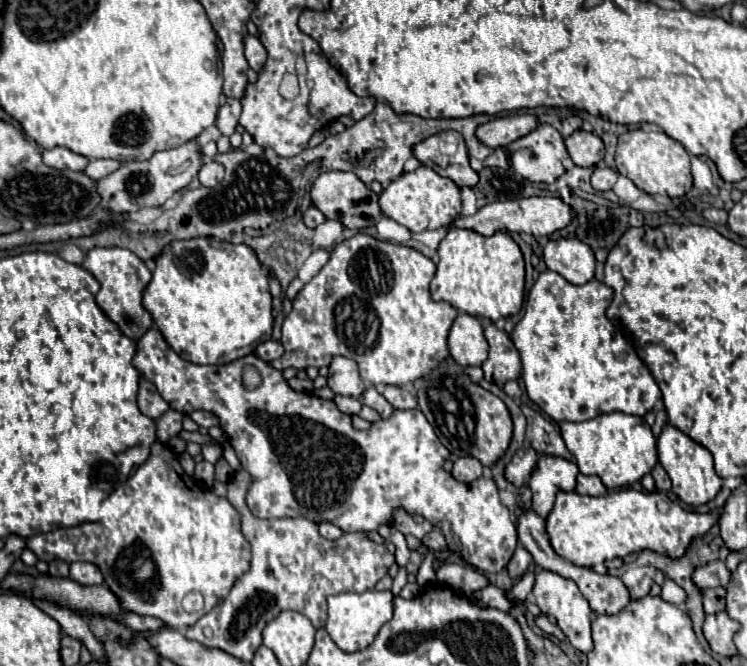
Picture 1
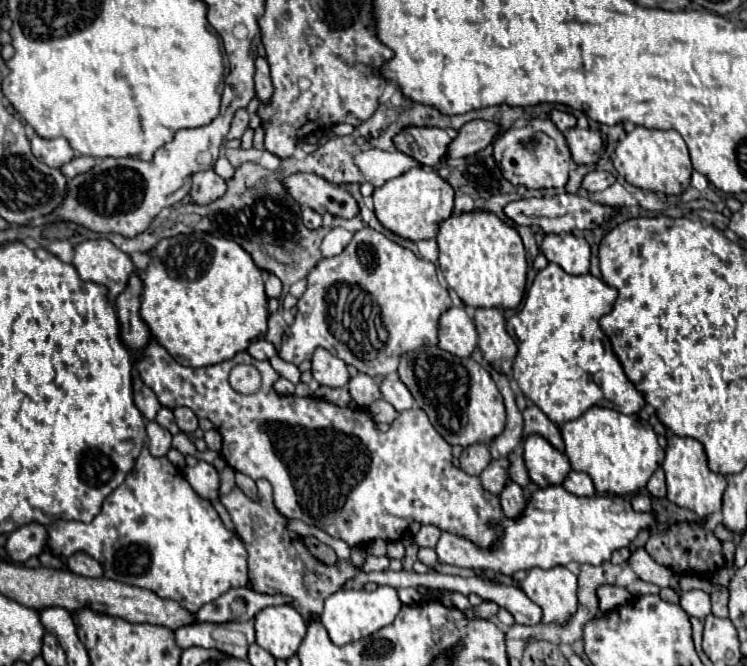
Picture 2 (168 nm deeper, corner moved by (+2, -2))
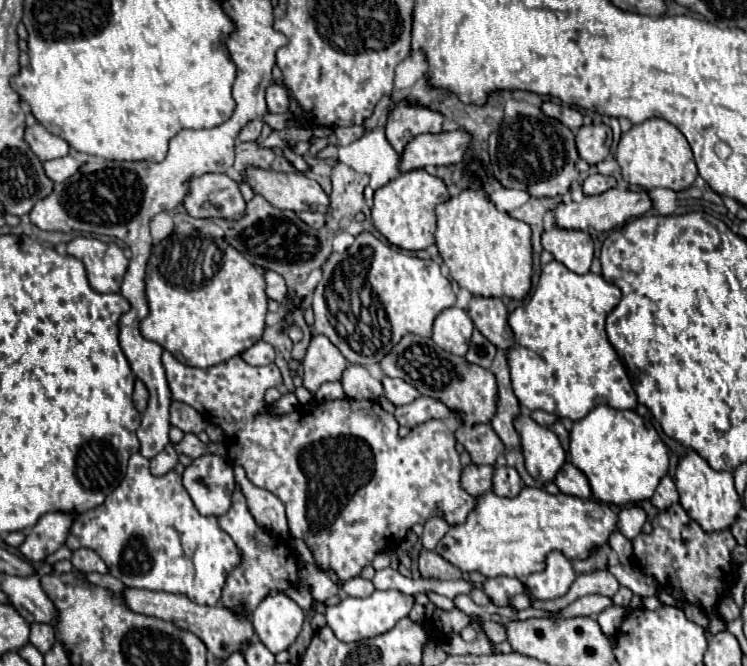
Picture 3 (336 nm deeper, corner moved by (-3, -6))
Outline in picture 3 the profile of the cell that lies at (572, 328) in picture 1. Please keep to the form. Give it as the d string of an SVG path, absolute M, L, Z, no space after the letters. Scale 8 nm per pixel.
M556 260L542 268L540 282L526 308L518 306L508 318L508 324L516 338L516 346L510 350L508 366L514 394L522 406L526 406L528 410L544 410L558 418L570 418L574 422L582 420L582 416L586 416L598 404L608 404L618 410L636 410L636 392L630 384L622 360L618 360L618 354L608 342L604 328L606 316L616 308L620 298L620 288L608 284L598 274L588 272L578 276Z

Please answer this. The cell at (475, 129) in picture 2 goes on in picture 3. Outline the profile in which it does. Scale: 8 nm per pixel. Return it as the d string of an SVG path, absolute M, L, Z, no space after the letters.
M466 130L416 136L402 154L402 172L424 166L458 164L472 146L472 134Z

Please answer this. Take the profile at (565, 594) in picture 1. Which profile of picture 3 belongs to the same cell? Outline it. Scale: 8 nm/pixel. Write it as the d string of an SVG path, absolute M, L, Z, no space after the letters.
M550 552L546 558L546 572L530 574L526 586L540 600L556 600L570 590L574 580L576 572L572 568L572 562L566 560L560 552Z

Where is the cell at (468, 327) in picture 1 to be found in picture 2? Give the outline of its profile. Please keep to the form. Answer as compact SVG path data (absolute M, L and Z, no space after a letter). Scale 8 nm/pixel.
M451 306L439 320L439 348L455 356L471 356L477 346L477 330L463 308Z

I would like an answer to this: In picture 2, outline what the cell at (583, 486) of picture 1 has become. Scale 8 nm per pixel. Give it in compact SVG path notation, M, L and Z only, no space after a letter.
M571 470L571 472L565 476L565 480L563 480L561 486L563 486L567 492L577 494L577 496L593 496L593 494L595 494L593 482L591 482L591 478L589 478L585 472L575 472L575 470Z

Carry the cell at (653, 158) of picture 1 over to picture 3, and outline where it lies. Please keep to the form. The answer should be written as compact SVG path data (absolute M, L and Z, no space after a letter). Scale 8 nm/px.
M650 118L638 126L632 126L626 134L622 134L616 148L616 160L624 180L644 190L662 186L680 192L690 188L698 176L688 140L676 126L672 126L662 118Z

